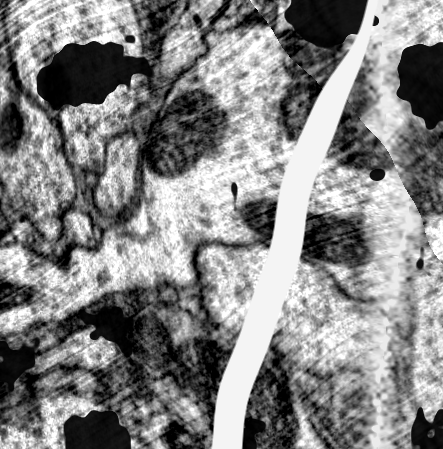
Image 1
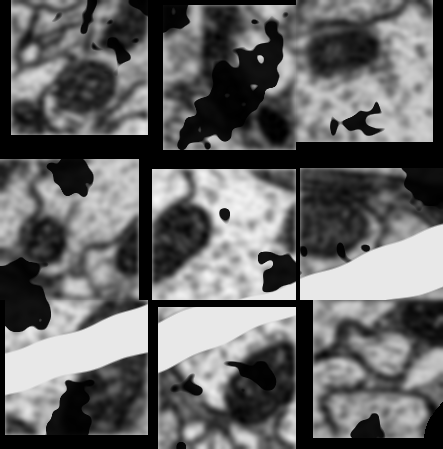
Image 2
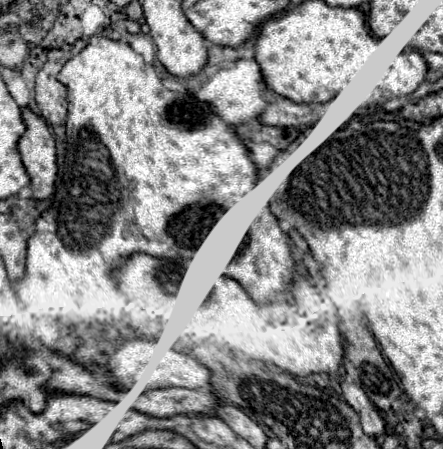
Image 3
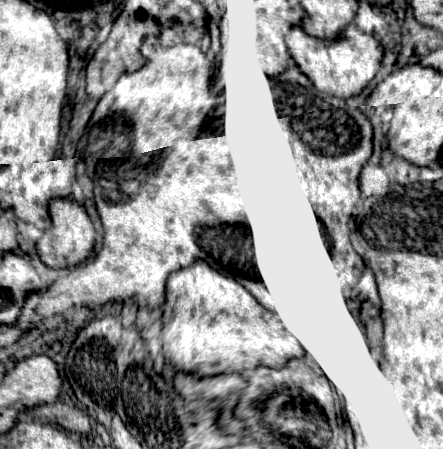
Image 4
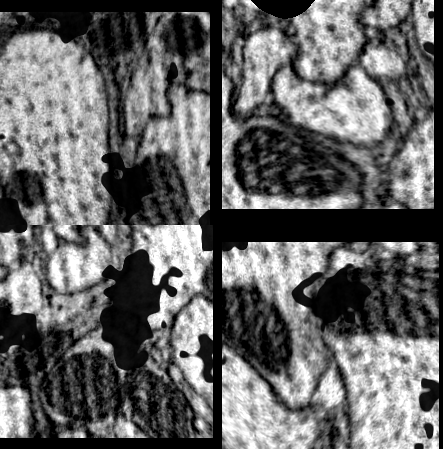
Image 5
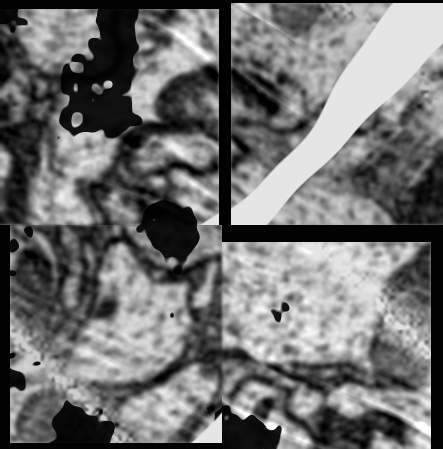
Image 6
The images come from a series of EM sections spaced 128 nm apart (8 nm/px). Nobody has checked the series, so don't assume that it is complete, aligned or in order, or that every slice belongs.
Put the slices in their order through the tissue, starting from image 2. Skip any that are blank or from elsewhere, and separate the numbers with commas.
2, 5, 4, 1, 6, 3

